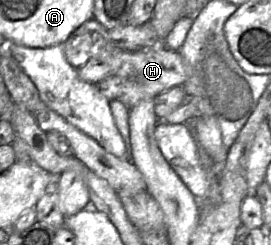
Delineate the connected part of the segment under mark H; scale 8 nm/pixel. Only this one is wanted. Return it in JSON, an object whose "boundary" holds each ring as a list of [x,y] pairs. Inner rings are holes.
{"boundary":[[[94,18],[79,26],[63,43],[63,49],[66,60],[75,68],[92,58],[106,62],[112,74],[122,81],[122,93],[118,100],[129,109],[141,100],[155,99],[162,92],[182,86],[186,81],[185,64],[179,51],[170,50],[163,41],[137,51],[123,50],[112,43],[108,29]]]}

